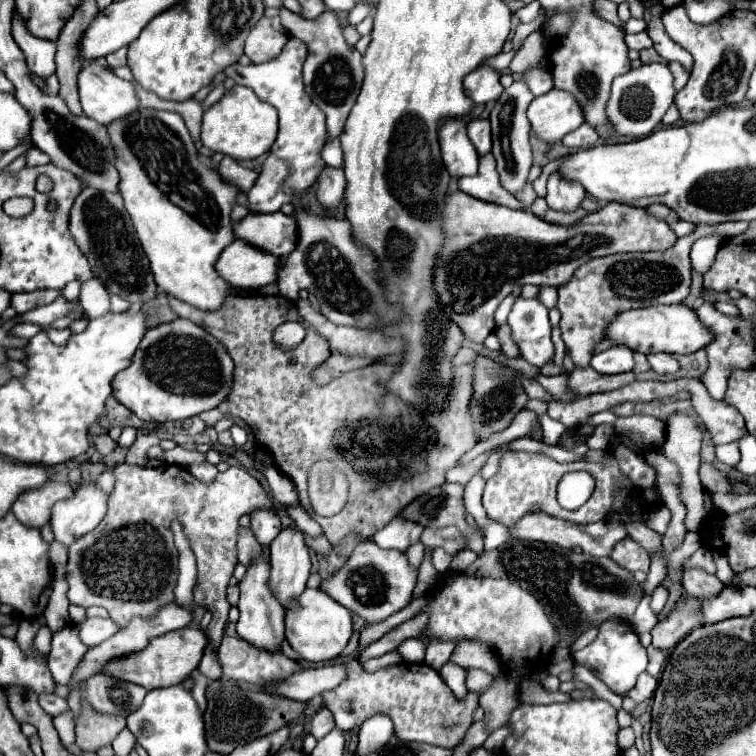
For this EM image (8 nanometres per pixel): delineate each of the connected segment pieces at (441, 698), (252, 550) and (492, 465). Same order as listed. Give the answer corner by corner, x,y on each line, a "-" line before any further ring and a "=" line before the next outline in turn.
357,660
347,666
347,678
331,692
323,692
325,706
337,718
335,724
341,730
361,726
375,714
385,714
395,724
395,734
405,742
443,740
443,748
455,748
463,742
469,726
473,724
473,712
477,709
477,692
467,692
465,698
457,698
449,686
441,680
439,672
427,664
397,664
373,674
365,672
=
239,528
239,538
237,541
237,556
239,562
247,568
251,566
251,562
261,554
261,546
257,544
255,536
251,534
249,528
=
497,452
497,454
491,454
491,456
489,456
489,460
485,462
485,466
481,468
481,478
489,480
489,478
497,472
497,462
499,462
499,458
501,458
501,452

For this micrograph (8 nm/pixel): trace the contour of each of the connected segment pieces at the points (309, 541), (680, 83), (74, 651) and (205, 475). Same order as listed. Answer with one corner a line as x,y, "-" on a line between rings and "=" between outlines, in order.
305,535
305,543
309,548
311,548
311,550
315,550
315,552
317,552
317,554
321,554
321,556
327,556
327,554
333,550
333,546
327,542
327,538
325,538
325,536
313,538
=
671,62
671,64
669,64
669,68
671,68
673,76
675,76
677,90
681,90
681,88
687,84
687,80
689,80
689,72
687,72
687,70
683,68
683,64
679,64
679,62
=
69,622
65,628
53,632
53,648
47,656
47,666
57,684
69,684
75,666
85,656
87,648
79,638
77,624
=
209,462
191,464
187,470
189,470
197,480
201,480
201,482
205,482
205,484
211,484
211,482
215,480
215,476
217,476
217,468
215,468
213,464
209,464

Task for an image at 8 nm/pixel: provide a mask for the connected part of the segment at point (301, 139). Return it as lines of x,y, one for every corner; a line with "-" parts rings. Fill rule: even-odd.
291,38
279,58
273,58
265,64
233,64
225,68
225,76
233,78
235,84
251,88
263,102
271,104
279,112
279,134
271,146
269,158
263,164
255,186
249,190
247,200
253,212
277,212
283,204
293,202
305,188
309,188
321,174
325,162
321,150
327,142
327,124
325,114
309,100
303,88
303,62
307,58
307,44

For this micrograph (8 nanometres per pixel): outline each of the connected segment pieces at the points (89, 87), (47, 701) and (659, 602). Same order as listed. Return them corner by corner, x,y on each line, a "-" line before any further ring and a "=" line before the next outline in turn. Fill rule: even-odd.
97,62
81,66
77,86
83,112
99,124
109,124
139,108
133,82
117,78
109,68
=
41,696
41,698
39,698
39,704
41,704
41,708
43,708
49,716
53,716
53,718
69,710
67,700
65,700
65,698
59,698
59,696
=
663,586
655,588
655,592
651,594
651,610
653,610
655,614
659,614
659,612
663,610
665,602
667,602
667,590
665,590

